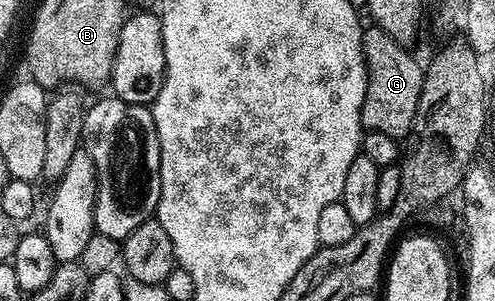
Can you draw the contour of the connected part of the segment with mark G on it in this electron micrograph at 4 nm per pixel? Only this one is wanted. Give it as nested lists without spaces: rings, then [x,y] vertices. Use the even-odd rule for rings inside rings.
[[[368,27],[363,34],[363,53],[367,59],[367,89],[361,110],[364,129],[368,132],[389,134],[402,141],[411,133],[418,100],[422,94],[424,65],[419,65],[407,53],[408,49],[393,39],[385,30]]]

